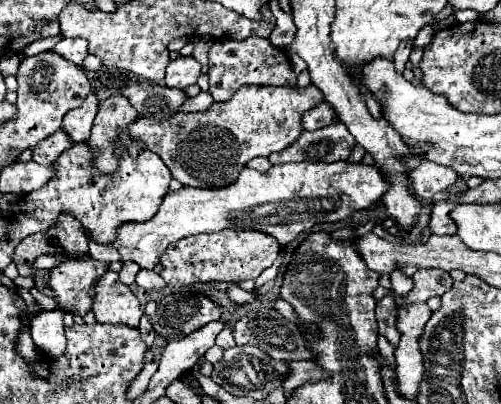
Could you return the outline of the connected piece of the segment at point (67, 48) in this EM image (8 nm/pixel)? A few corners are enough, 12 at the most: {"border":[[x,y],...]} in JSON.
{"border":[[64,37],[52,51],[82,65],[88,55],[86,39]]}

